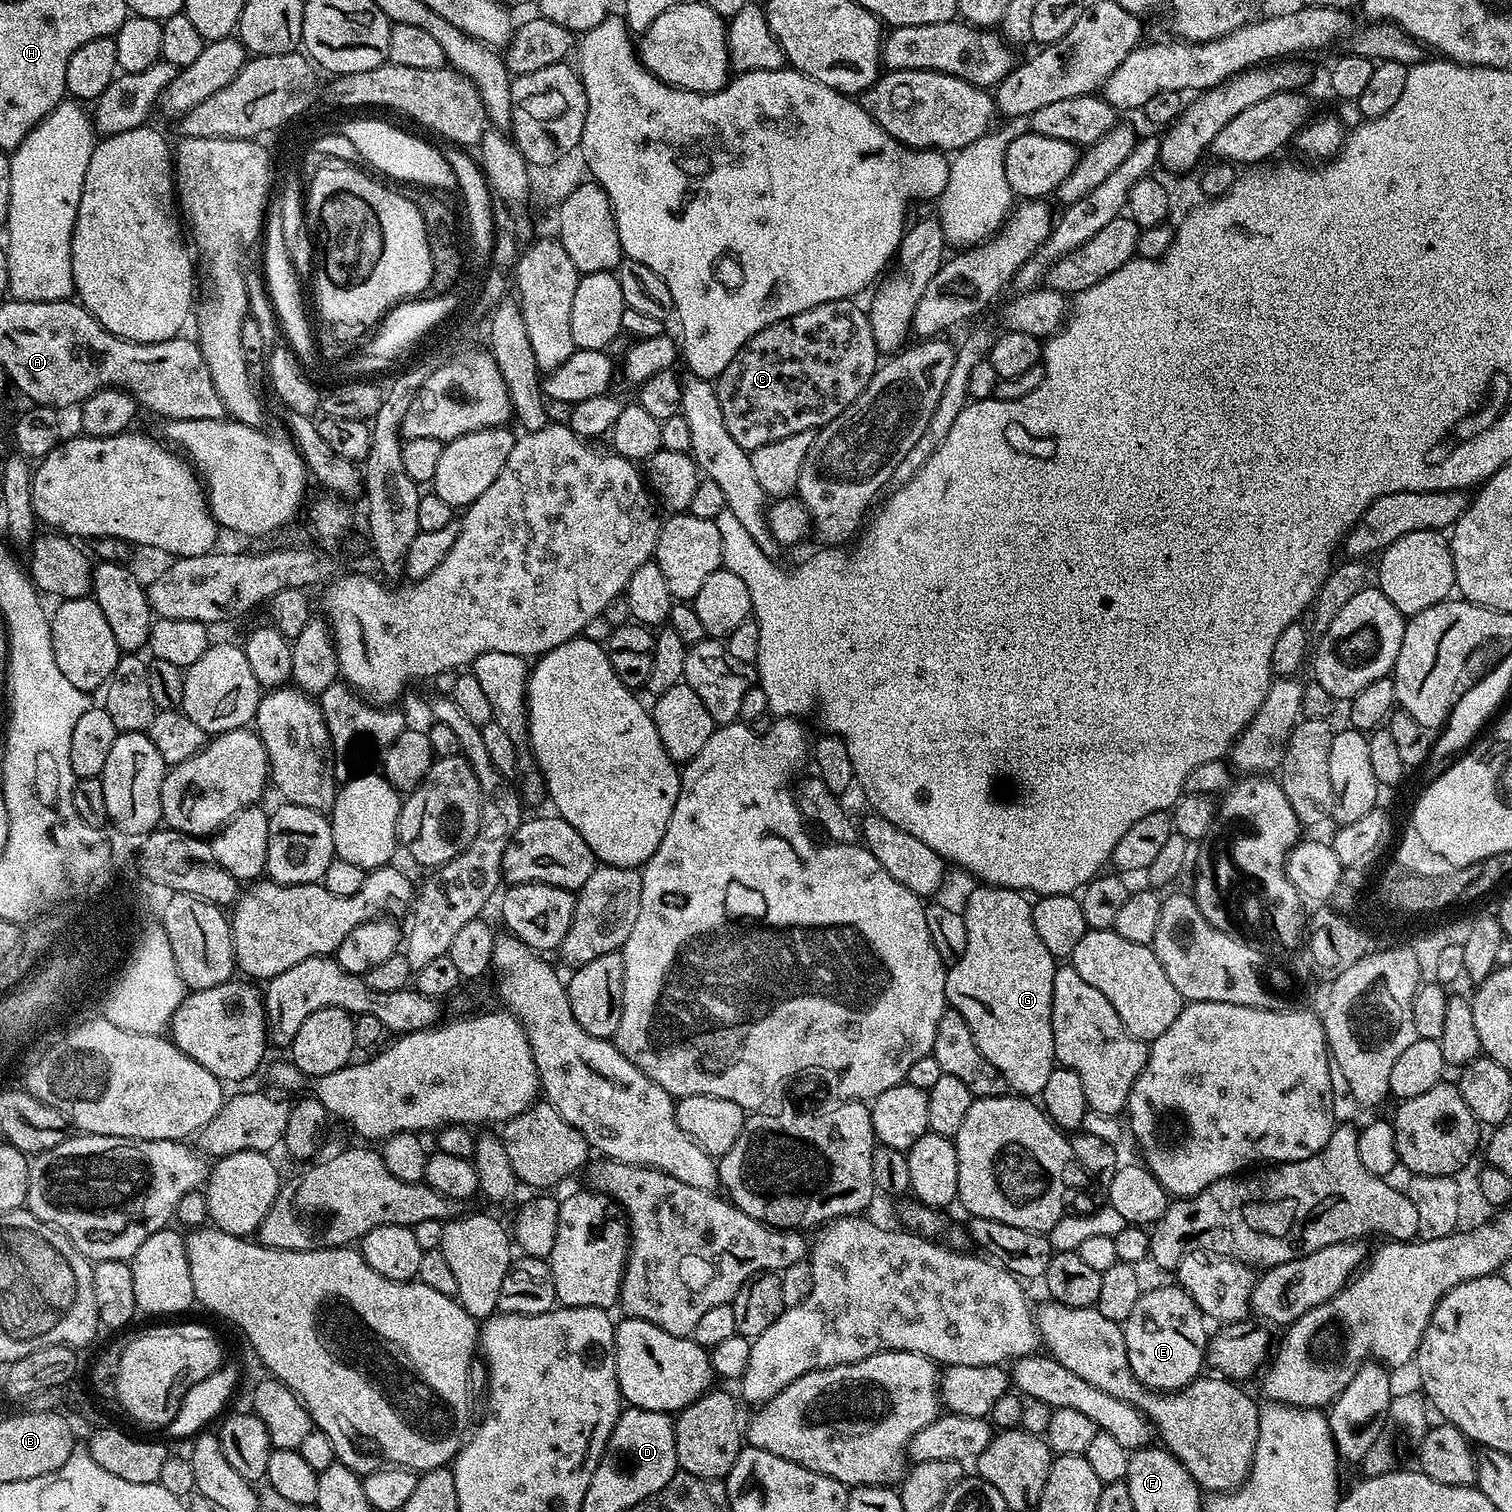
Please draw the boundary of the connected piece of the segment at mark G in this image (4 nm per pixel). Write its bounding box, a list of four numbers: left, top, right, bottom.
[945,886,1058,1098]

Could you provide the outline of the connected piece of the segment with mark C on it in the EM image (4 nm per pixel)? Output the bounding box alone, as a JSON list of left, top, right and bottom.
[716,298,878,454]

